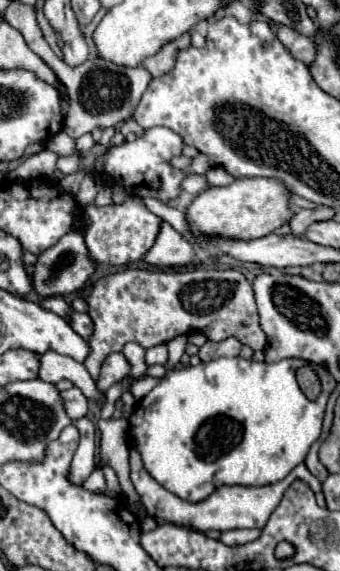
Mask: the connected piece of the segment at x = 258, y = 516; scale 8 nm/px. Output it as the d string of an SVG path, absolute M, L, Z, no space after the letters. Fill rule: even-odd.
M134 446L130 450L130 468L132 468L132 482L136 486L136 492L140 494L142 502L144 502L144 506L146 506L146 510L148 510L148 514L152 518L156 518L158 522L172 522L172 524L178 524L178 526L194 528L198 532L206 532L206 530L224 532L224 530L234 530L234 528L264 528L266 522L268 522L268 518L270 518L270 514L280 504L284 490L296 478L308 482L314 492L320 492L322 490L322 482L316 476L310 474L310 470L306 468L306 464L300 464L284 480L280 480L278 484L268 484L268 486L222 486L216 492L212 492L206 500L202 500L198 504L192 504L192 502L186 502L186 500L174 496L166 488L162 488L144 470L142 458L140 458L140 454L136 452Z

